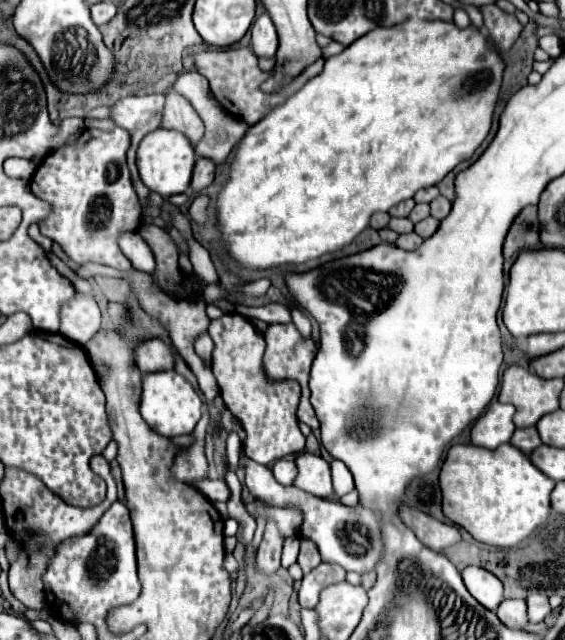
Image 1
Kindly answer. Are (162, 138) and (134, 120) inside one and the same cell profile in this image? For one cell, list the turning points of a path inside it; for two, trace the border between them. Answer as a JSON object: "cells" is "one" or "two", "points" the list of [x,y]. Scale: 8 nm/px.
{"cells":"two","points":[[152,192],[149,191],[149,188],[139,177],[139,171],[137,171],[137,149],[145,135],[148,135],[151,131],[156,131],[162,126]]}

